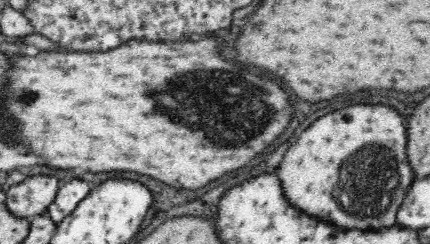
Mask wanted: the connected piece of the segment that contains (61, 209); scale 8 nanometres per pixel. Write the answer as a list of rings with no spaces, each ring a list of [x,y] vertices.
[[[84,180],[66,182],[56,194],[56,202],[48,206],[49,217],[56,223],[62,222],[78,206],[80,200],[88,196],[88,192],[90,192],[90,184]]]

